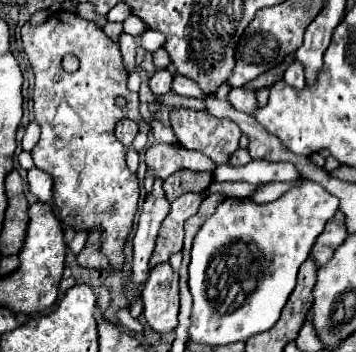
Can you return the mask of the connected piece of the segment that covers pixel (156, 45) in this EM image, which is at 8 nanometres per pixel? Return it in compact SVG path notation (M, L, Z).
M147 29L147 31L143 33L143 37L141 37L141 47L143 47L145 51L151 51L151 53L157 51L157 49L161 49L163 43L165 43L165 35L163 35L161 31Z

